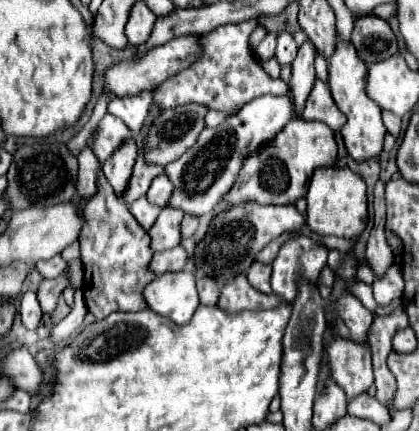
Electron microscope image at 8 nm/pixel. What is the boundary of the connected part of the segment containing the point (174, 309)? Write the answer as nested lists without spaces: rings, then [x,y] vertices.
[[[191,271],[157,275],[143,291],[147,309],[171,319],[177,325],[191,321],[199,297],[195,287],[195,275]]]

